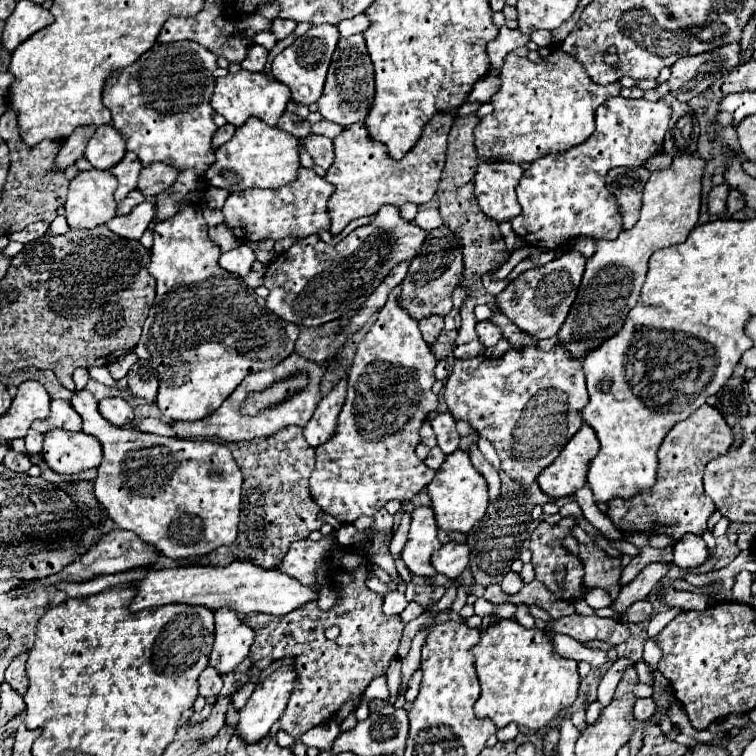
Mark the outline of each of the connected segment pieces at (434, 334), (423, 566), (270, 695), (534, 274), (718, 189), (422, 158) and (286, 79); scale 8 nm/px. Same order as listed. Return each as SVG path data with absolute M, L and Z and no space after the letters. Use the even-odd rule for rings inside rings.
M432 315L432 317L420 321L420 331L422 331L422 335L424 335L424 341L426 341L430 347L436 343L442 327L444 327L444 319L438 317L438 315Z
M416 507L412 513L412 525L408 533L408 543L402 551L402 561L412 575L434 577L436 571L430 557L442 543L438 541L438 527L430 507Z
M284 665L260 681L240 711L240 725L234 729L236 735L240 735L246 743L260 741L268 735L270 727L282 717L288 705L296 677L296 669L292 665Z
M568 251L560 259L546 263L544 275L540 267L518 275L500 295L496 295L498 309L528 335L534 335L538 339L548 339L556 335L570 311L570 305L574 303L574 297L582 281L584 265L586 259L580 253Z
M716 185L708 195L708 209L712 215L726 215L726 197L728 197L728 185Z
M434 115L434 119L426 125L418 145L408 151L402 161L390 159L384 145L378 145L378 141L368 137L364 123L344 127L344 133L334 139L336 159L326 171L326 181L336 187L336 193L328 201L330 233L342 233L350 221L364 215L374 215L382 205L400 207L404 203L428 203L440 183L446 157L446 137L452 123L454 115Z
M312 25L302 37L298 37L290 47L286 47L280 55L274 57L272 75L280 83L290 87L294 103L312 105L320 99L324 81L326 81L326 71L328 71L328 65L330 65L338 39L340 39L340 33L334 25Z

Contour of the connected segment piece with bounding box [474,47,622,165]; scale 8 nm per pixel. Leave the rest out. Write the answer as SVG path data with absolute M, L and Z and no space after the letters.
M552 47L552 55L548 63L532 63L528 57L518 57L510 53L506 57L506 63L500 69L500 91L492 97L494 113L486 115L480 125L474 129L474 145L478 151L478 157L486 157L486 161L512 161L512 163L532 163L538 157L560 153L566 149L572 149L586 141L594 133L594 113L596 109L610 97L620 95L622 85L594 85L584 67L564 53L560 47Z

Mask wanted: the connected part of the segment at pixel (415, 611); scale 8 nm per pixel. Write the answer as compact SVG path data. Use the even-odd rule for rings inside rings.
M412 601L412 603L410 603L410 605L408 605L408 607L406 607L406 609L400 613L400 619L402 619L402 623L406 625L408 621L416 619L420 613L422 613L422 607L420 607L416 601Z

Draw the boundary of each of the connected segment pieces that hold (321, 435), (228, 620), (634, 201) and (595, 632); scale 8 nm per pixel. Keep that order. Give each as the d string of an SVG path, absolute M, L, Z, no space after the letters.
M342 379L316 407L312 419L304 427L304 437L310 447L318 447L326 443L336 433L338 413L346 399L346 379Z
M222 607L216 613L216 641L210 655L210 665L218 673L234 671L250 653L254 643L254 631L244 625L242 615Z
M616 167L606 177L608 189L622 205L624 229L632 229L632 225L638 221L638 213L642 209L642 189L648 177L650 171L646 167Z
M572 613L568 617L556 619L550 623L550 627L556 633L564 633L580 643L588 643L594 639L608 641L610 645L620 645L630 637L628 625L616 619L602 619L602 617L582 617L578 613Z

